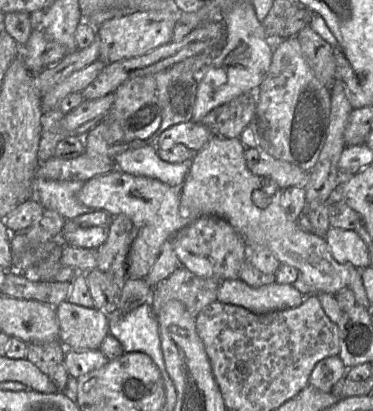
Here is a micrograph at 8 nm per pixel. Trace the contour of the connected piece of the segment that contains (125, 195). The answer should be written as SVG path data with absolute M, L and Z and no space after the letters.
M117 168L85 181L78 193L78 199L93 211L105 210L112 217L124 214L132 221L136 233L127 258L127 275L132 279L144 279L156 262L163 243L193 220L180 214L179 188Z

